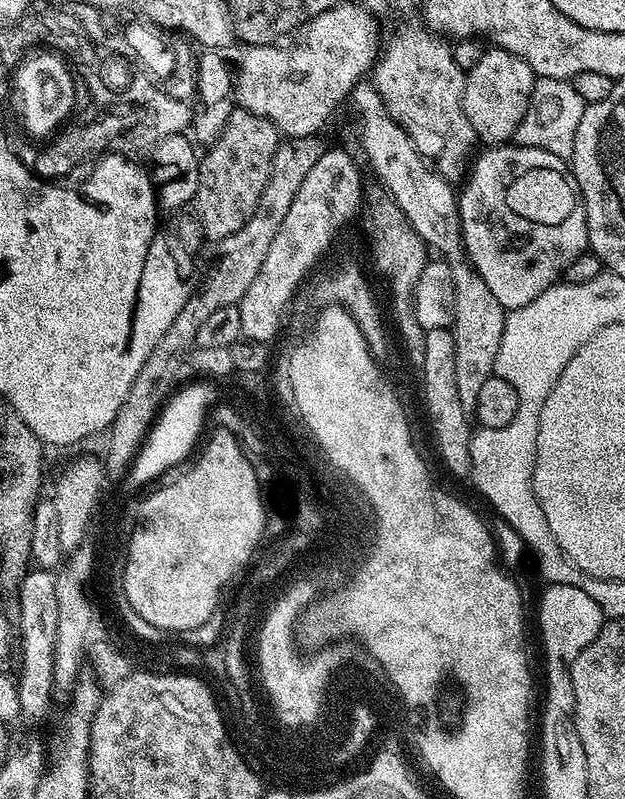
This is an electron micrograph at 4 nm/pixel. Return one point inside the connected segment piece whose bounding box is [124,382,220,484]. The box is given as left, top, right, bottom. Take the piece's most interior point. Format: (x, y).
(177, 429)

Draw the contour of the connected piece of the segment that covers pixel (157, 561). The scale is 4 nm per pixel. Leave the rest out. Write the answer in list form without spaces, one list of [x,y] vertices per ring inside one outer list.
[[[217,427],[214,434],[208,440],[208,445],[204,449],[199,449],[200,457],[196,460],[196,465],[193,466],[189,472],[181,474],[177,480],[172,480],[164,489],[158,492],[152,492],[144,500],[144,505],[140,508],[141,520],[135,521],[134,527],[131,529],[128,537],[128,553],[124,557],[124,571],[122,573],[122,580],[124,580],[124,588],[122,594],[130,602],[130,605],[146,619],[147,622],[154,626],[172,631],[173,634],[179,634],[186,631],[190,627],[201,626],[202,623],[208,619],[208,612],[211,612],[211,607],[214,599],[216,599],[217,588],[223,584],[225,577],[240,561],[249,559],[257,548],[261,547],[262,541],[266,536],[266,500],[260,497],[262,487],[258,478],[255,476],[254,470],[251,468],[250,462],[247,460],[246,454],[239,441],[236,440],[234,434],[230,434],[229,430]]]

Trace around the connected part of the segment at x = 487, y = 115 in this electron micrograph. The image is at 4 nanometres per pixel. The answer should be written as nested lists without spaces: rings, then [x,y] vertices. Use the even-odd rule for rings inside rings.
[[[489,47],[484,56],[478,58],[478,66],[471,68],[464,78],[462,110],[466,118],[470,118],[470,126],[474,126],[476,139],[481,145],[499,146],[515,137],[526,114],[526,106],[530,106],[530,94],[537,79],[531,66],[505,48]]]

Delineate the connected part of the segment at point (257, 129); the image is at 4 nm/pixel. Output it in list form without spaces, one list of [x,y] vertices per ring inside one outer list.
[[[233,107],[228,114],[228,121],[224,123],[218,139],[203,153],[200,160],[200,179],[194,184],[194,208],[200,211],[200,224],[202,236],[213,242],[219,242],[230,238],[230,234],[238,234],[246,222],[254,214],[258,202],[262,198],[262,190],[266,190],[266,182],[270,178],[270,166],[274,162],[274,154],[280,149],[282,137],[280,132],[266,118],[262,118],[253,112],[247,112],[245,108]]]

